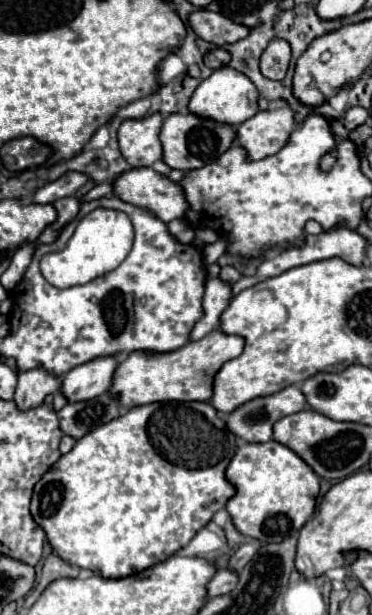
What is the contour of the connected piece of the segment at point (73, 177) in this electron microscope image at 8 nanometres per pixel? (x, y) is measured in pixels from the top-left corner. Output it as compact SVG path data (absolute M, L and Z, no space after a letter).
M67 172L57 182L51 182L51 184L45 184L43 188L39 188L33 196L33 202L35 204L53 204L59 198L67 198L67 196L75 194L85 182L87 182L85 174Z

